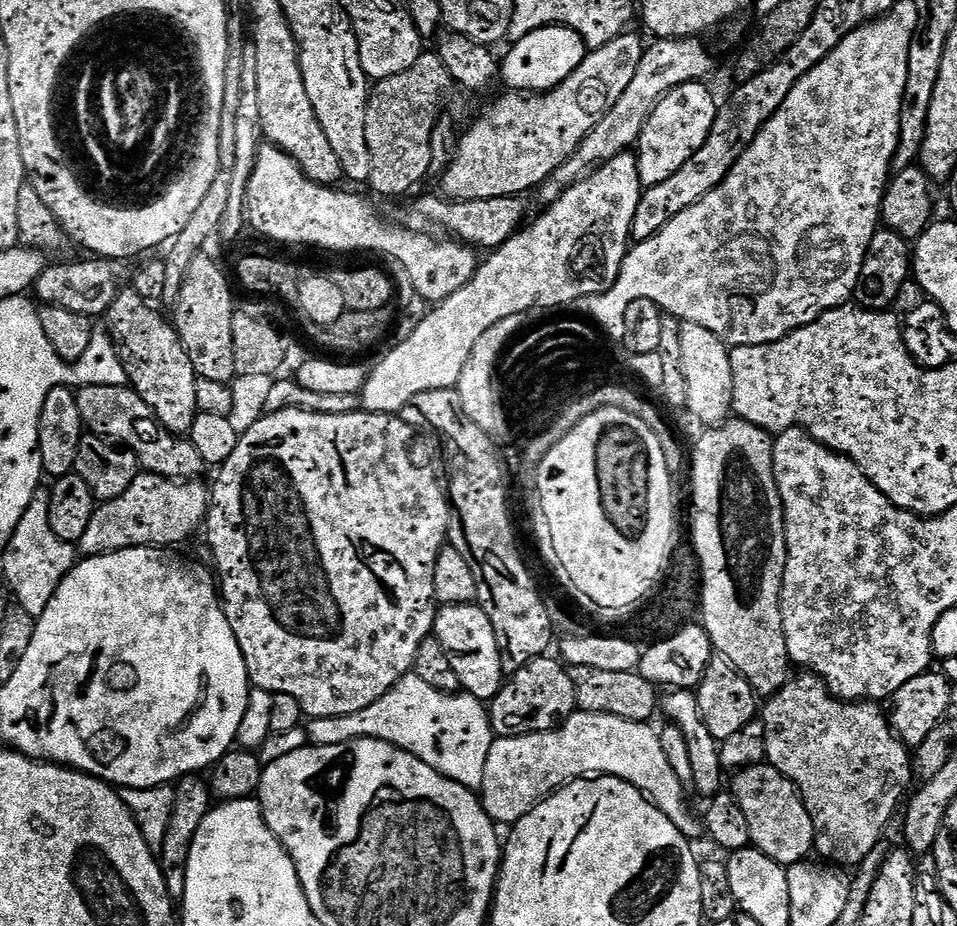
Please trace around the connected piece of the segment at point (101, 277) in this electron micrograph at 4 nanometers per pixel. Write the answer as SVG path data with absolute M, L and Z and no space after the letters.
M84 259L88 260L76 260L73 264L49 263L45 266L34 285L35 299L49 308L70 310L74 314L93 318L103 317L117 294L129 283L130 268L123 260Z

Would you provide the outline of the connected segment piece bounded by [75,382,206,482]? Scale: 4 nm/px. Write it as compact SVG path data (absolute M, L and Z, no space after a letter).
M85 383L75 389L78 414L82 414L85 429L91 435L103 436L123 447L140 459L143 471L165 476L167 480L185 482L203 477L206 465L202 454L194 450L191 439L181 438L177 433L166 430L156 421L156 415L142 402L132 386L110 386Z

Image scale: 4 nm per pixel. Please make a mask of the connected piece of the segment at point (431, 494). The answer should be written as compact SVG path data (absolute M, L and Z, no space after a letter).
M278 410L263 415L250 430L240 434L234 454L219 465L217 472L220 473L216 476L216 485L211 485L208 501L208 548L216 563L214 572L218 577L222 607L246 662L249 685L273 694L290 694L308 718L358 714L358 710L374 706L378 698L385 696L403 676L412 672L418 646L422 646L425 638L434 632L438 611L434 588L435 563L446 545L448 522L454 516L442 483L446 457L439 439L431 431L406 423L399 414L363 410L346 414Z

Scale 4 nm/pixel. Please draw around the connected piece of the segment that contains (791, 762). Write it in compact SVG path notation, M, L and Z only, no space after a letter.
M800 670L797 673L797 676L796 673L789 675L782 690L767 697L765 704L768 705L765 708L763 705L766 760L800 791L814 822L815 855L832 866L859 866L870 850L881 847L884 827L891 822L896 807L898 812L909 791L908 783L912 780L910 749L892 731L889 717L879 703L839 700L813 672Z

